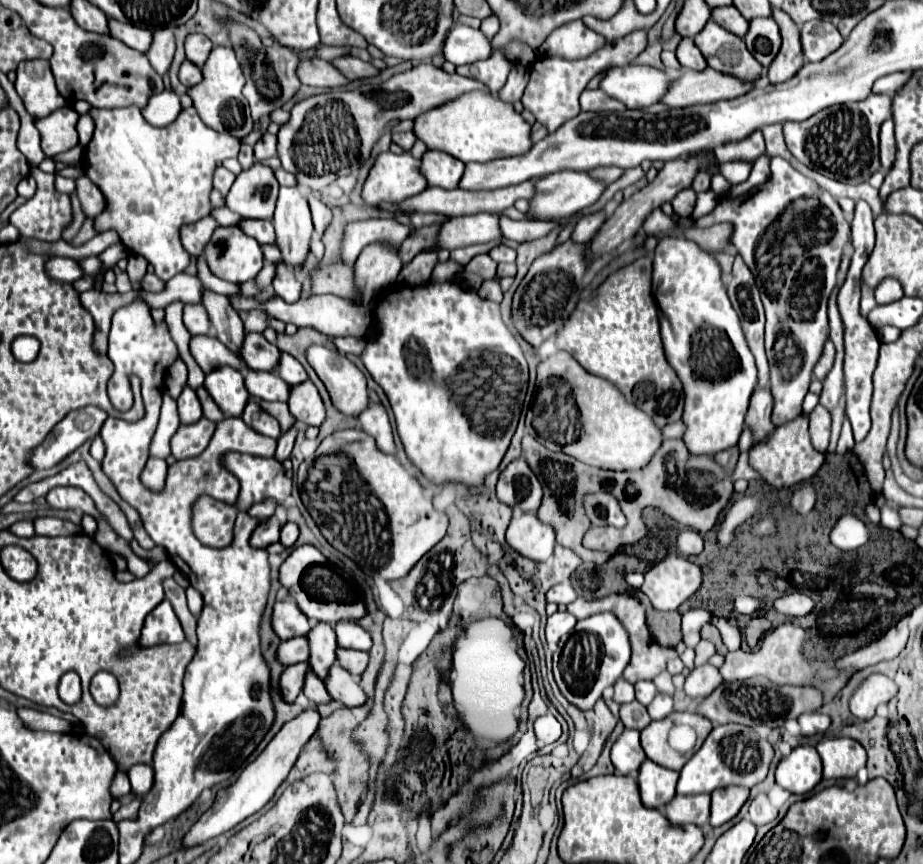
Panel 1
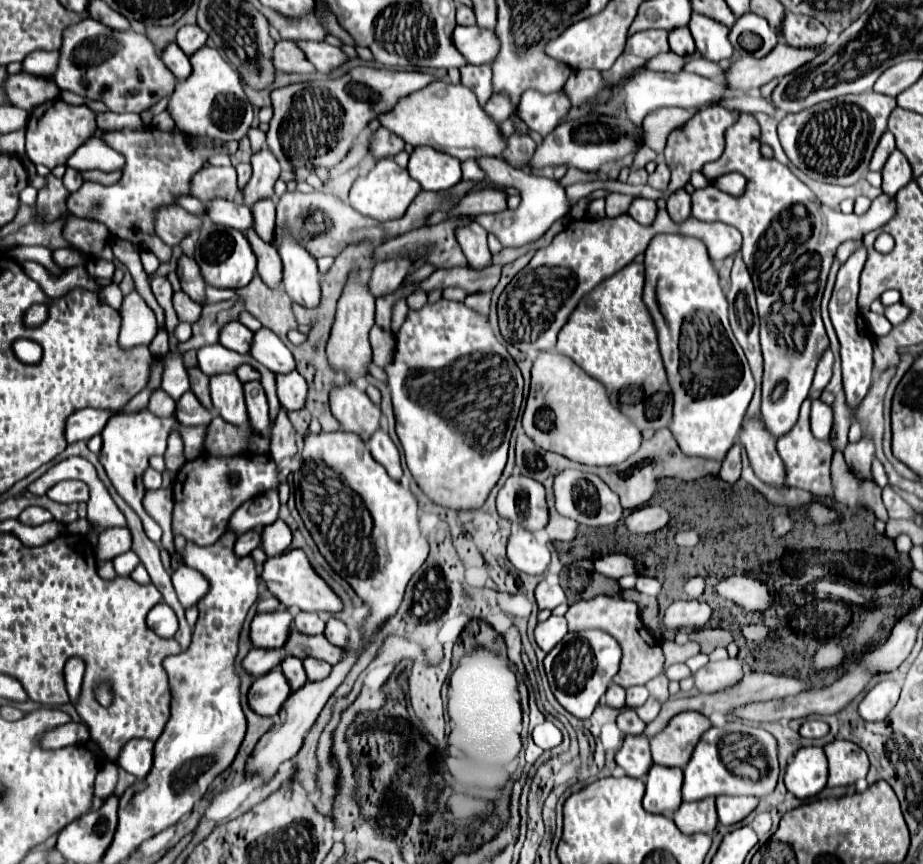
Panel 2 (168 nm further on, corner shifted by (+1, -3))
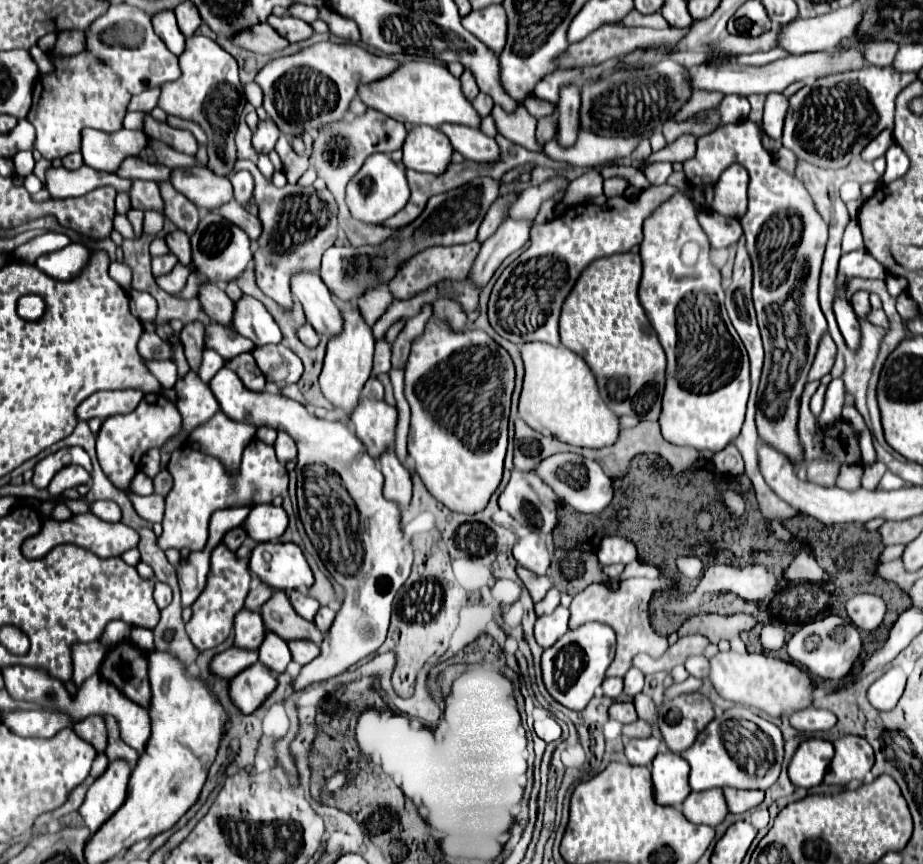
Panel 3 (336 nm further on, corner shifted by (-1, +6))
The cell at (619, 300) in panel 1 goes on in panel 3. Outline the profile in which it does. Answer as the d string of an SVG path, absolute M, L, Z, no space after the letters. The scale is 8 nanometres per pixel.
M614 254L600 260L594 260L592 268L586 268L578 278L578 284L572 288L566 304L562 306L560 316L560 340L566 348L574 350L578 356L586 360L592 374L598 380L600 396L608 404L612 412L618 416L638 416L640 420L658 420L662 410L662 394L664 394L664 372L666 372L666 356L660 346L658 334L654 332L640 300L638 286L642 278L642 262L638 254Z

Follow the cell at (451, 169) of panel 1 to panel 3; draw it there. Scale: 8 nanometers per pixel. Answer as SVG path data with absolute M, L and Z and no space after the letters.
M426 126L412 128L406 136L402 150L404 150L402 164L408 170L428 172L434 176L440 176L446 172L454 152L446 134Z

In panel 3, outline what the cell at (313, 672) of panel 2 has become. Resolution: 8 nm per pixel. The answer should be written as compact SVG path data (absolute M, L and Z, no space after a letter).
M294 640L288 646L290 646L290 652L292 652L294 662L298 662L300 666L312 662L320 654L320 648L316 644L310 644L308 640Z

